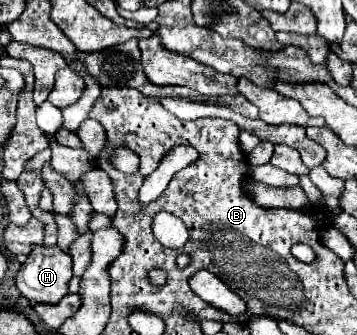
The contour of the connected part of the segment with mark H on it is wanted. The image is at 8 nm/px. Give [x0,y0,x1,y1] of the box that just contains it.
[16,245,72,303]

